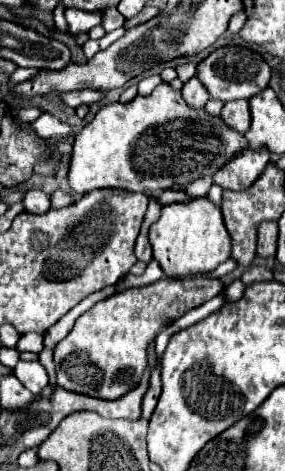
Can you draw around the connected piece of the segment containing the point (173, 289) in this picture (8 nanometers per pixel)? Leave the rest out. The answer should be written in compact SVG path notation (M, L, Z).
M160 278L154 284L128 288L84 312L70 334L54 348L58 386L70 392L114 400L138 386L146 368L146 348L166 320L176 320L190 308L204 304L224 288L220 278L174 280Z

